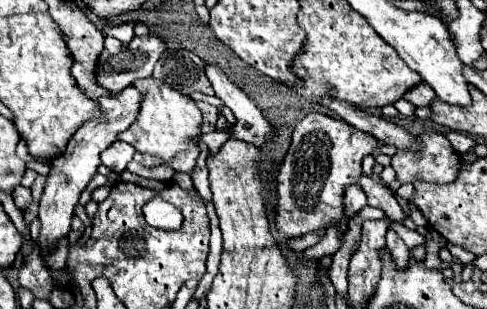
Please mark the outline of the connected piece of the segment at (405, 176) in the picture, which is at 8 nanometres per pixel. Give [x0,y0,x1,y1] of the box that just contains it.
[391,132,461,184]

